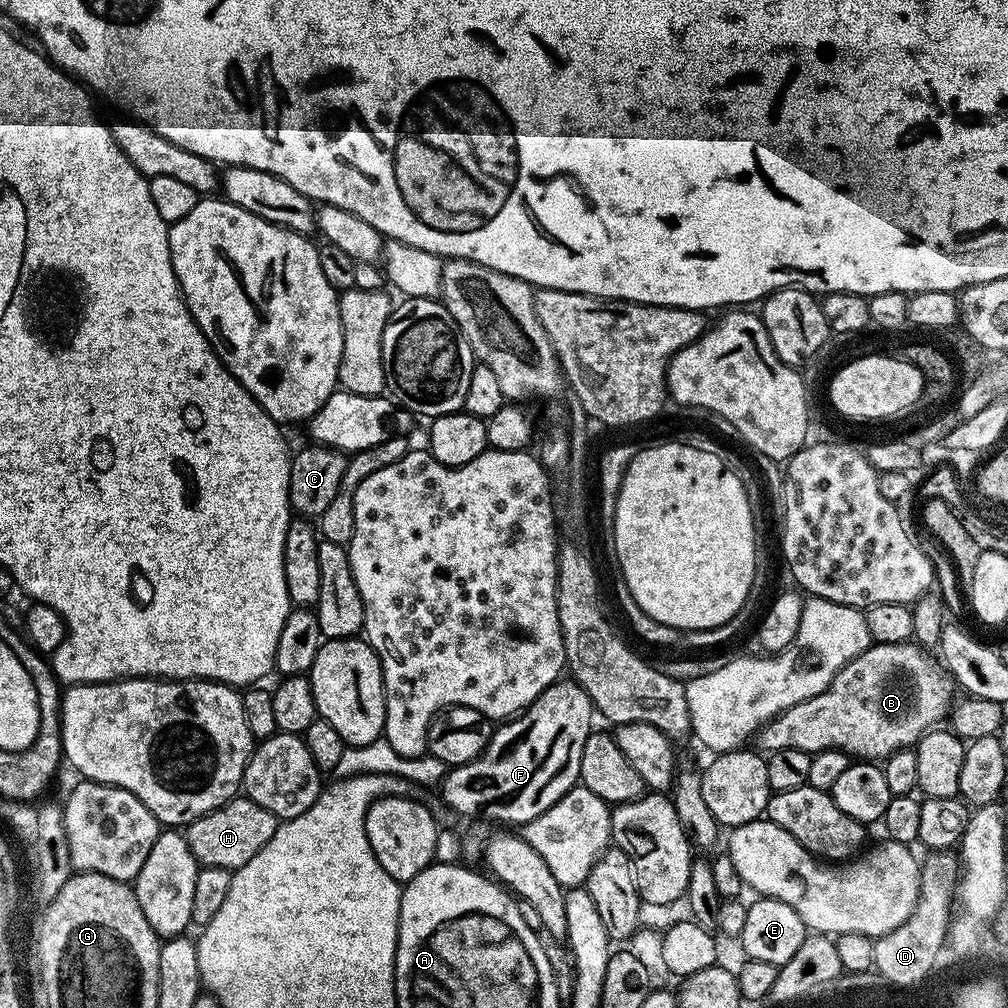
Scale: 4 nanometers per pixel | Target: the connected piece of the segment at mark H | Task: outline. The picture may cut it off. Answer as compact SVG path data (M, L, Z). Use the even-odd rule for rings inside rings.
M233 798L221 808L215 808L213 812L207 812L205 816L193 820L187 825L186 835L197 865L235 870L246 866L246 862L250 862L250 858L254 858L254 854L258 854L258 850L262 850L270 838L274 838L277 823L276 816L270 814L270 810L262 810L258 802Z

